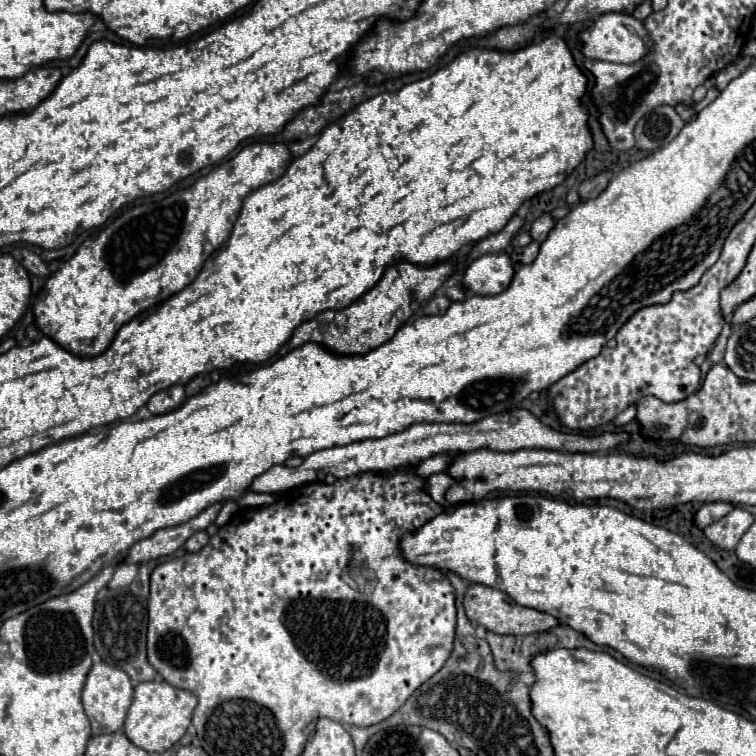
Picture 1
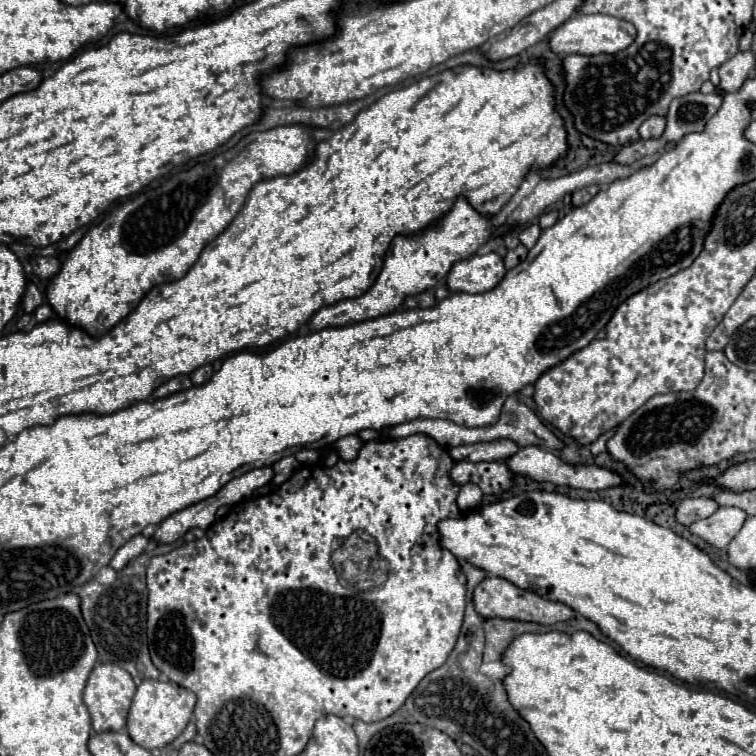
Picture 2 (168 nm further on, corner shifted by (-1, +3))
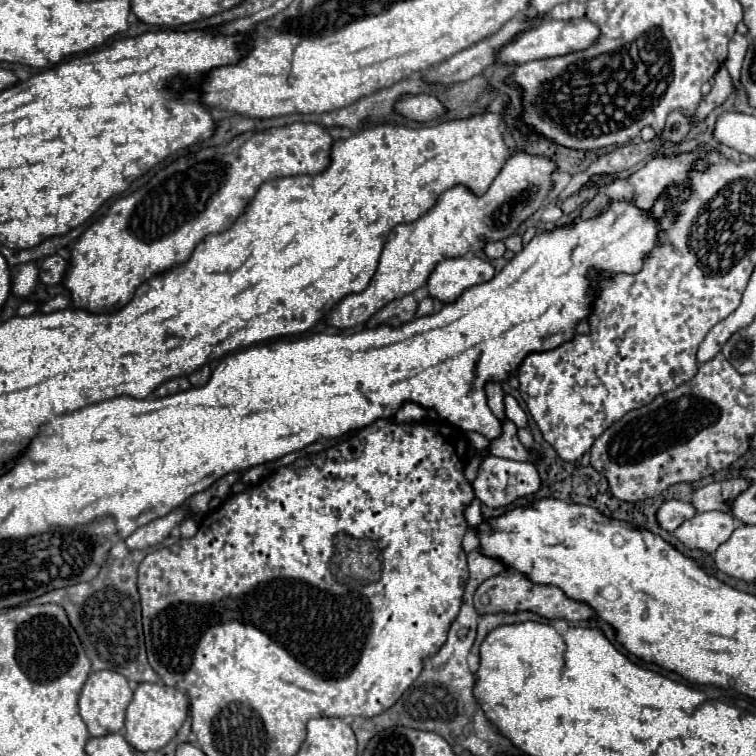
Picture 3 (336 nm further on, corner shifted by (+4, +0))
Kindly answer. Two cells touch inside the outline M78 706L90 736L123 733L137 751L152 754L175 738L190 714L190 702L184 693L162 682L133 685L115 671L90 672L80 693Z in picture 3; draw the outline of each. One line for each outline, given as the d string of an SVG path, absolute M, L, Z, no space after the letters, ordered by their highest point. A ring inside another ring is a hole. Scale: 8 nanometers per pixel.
M109 670L90 672L78 701L81 717L90 736L123 733L126 710L131 703L133 693L133 685L121 673Z
M162 682L140 683L133 690L133 698L126 710L123 734L131 747L152 754L175 738L190 714L190 702L179 689Z

